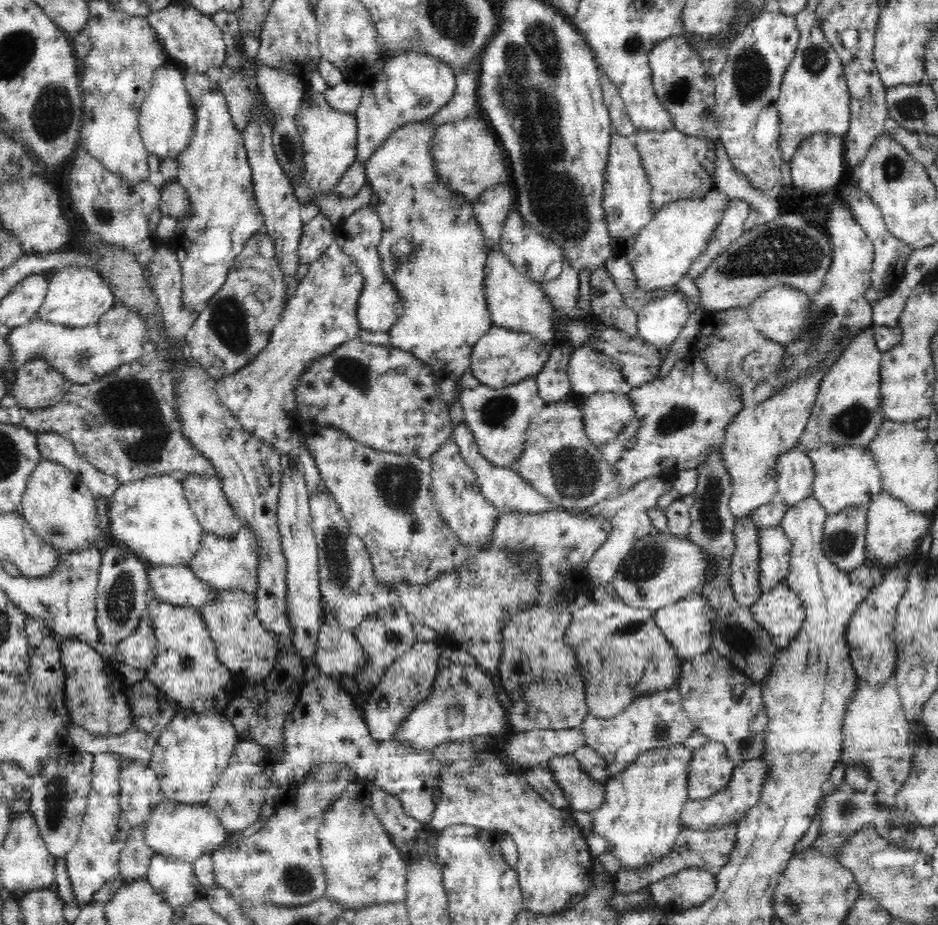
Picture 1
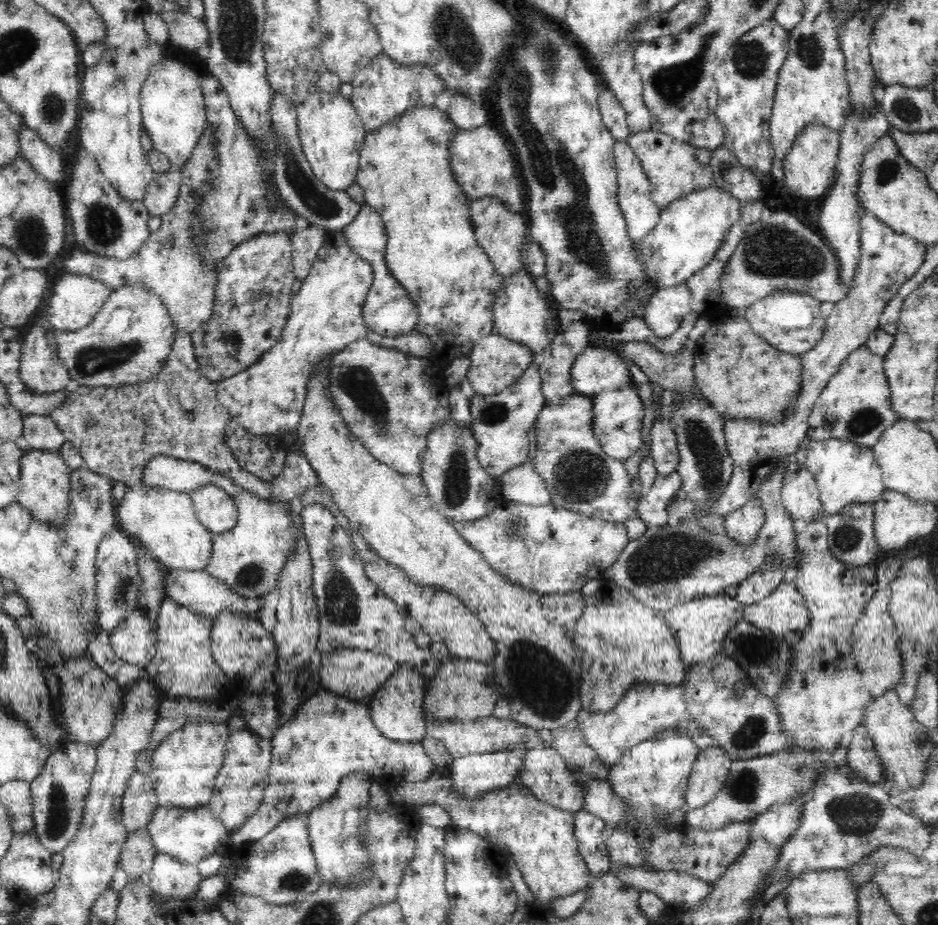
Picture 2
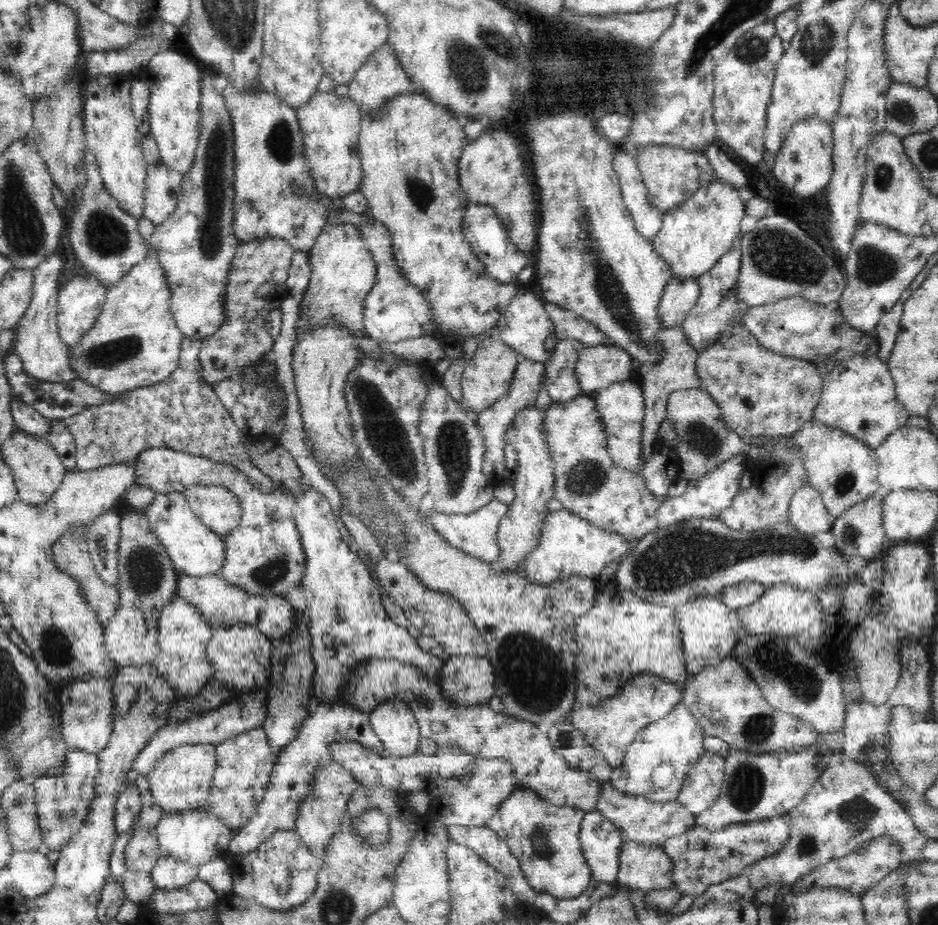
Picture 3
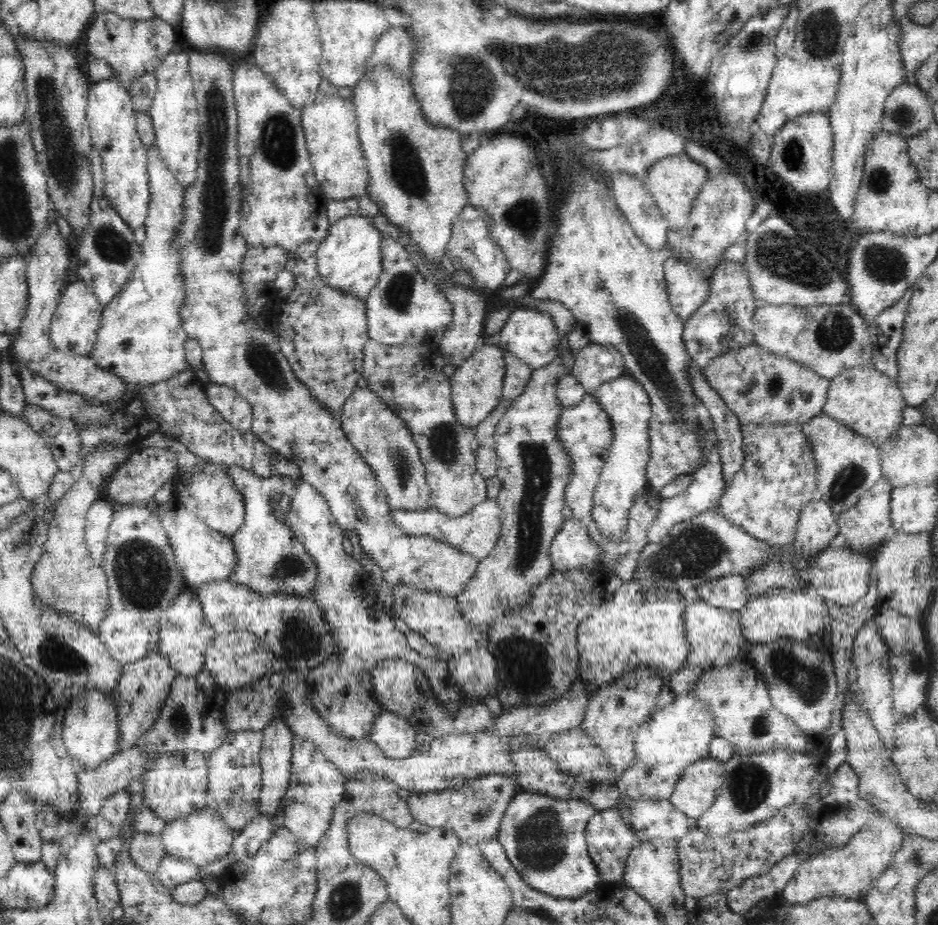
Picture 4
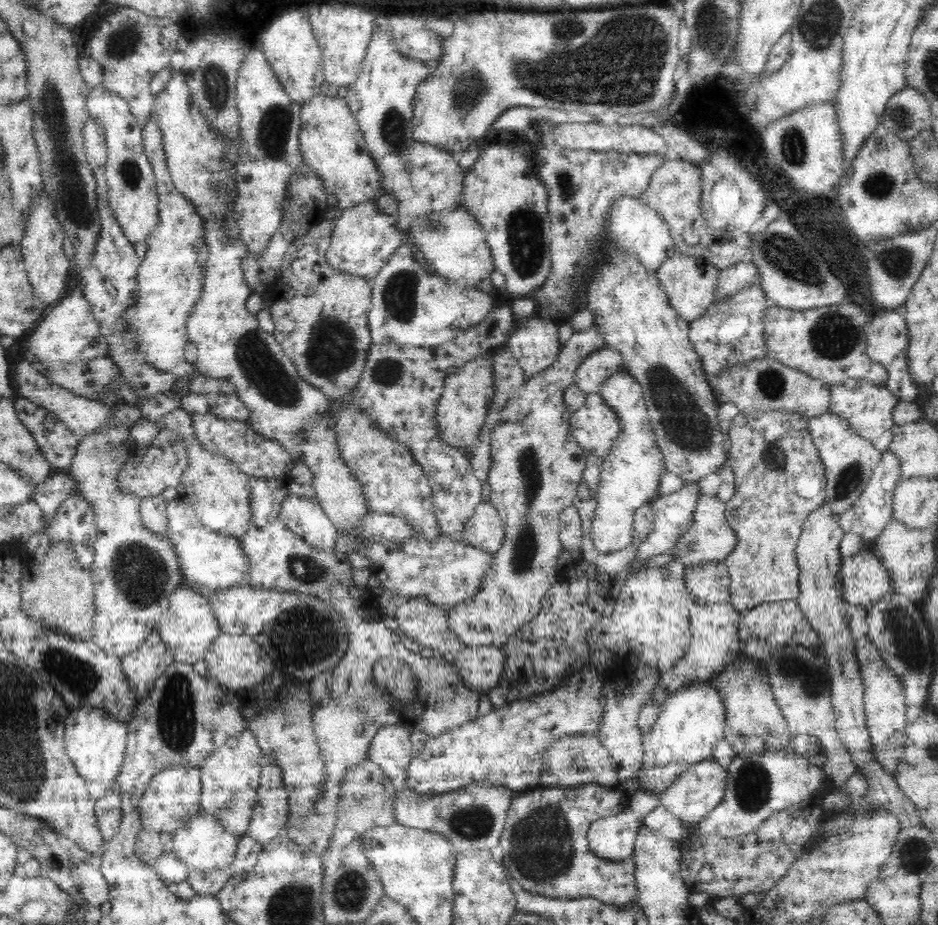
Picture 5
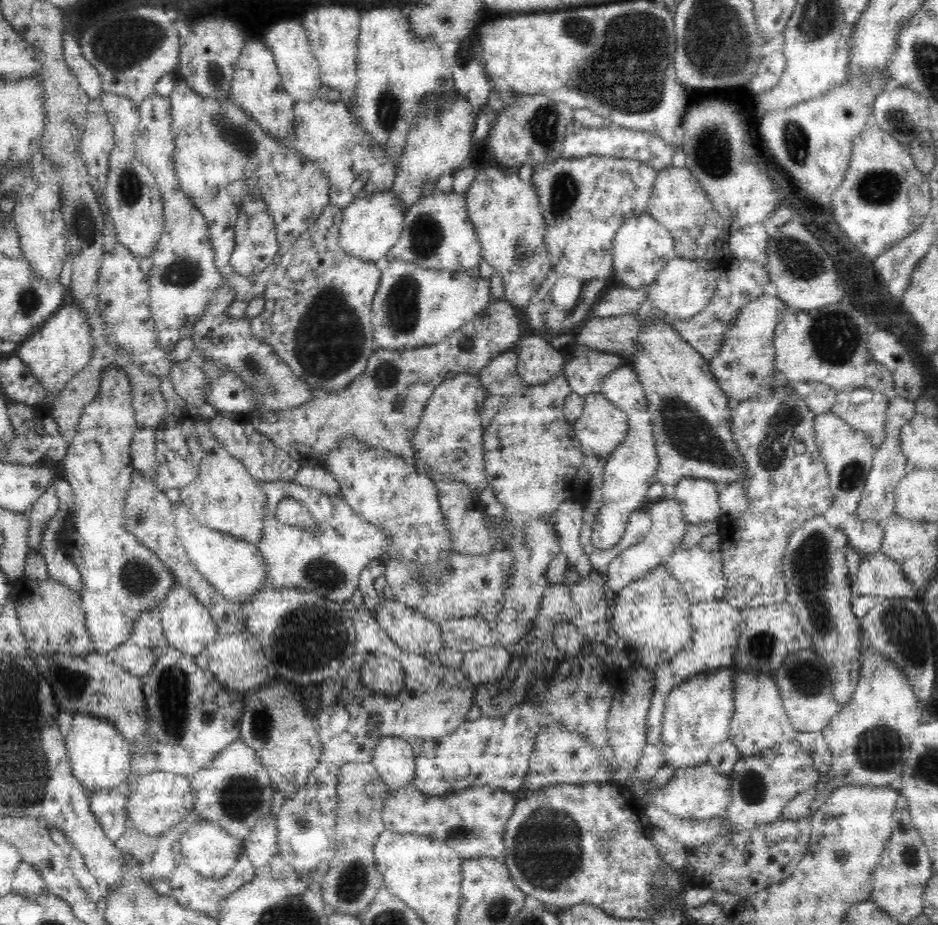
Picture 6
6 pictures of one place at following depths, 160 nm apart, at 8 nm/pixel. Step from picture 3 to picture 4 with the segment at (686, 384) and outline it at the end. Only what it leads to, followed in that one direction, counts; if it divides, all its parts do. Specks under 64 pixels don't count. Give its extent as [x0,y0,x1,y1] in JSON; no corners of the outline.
[688,370,745,487]

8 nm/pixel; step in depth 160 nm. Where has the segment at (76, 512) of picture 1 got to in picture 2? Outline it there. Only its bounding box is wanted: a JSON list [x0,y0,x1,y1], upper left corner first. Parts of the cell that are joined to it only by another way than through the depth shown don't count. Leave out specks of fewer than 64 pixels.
[17,447,71,524]

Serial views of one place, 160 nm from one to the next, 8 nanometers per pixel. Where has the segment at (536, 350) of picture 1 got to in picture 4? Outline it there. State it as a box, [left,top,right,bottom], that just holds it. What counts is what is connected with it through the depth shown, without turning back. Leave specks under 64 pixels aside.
[448,341,504,429]

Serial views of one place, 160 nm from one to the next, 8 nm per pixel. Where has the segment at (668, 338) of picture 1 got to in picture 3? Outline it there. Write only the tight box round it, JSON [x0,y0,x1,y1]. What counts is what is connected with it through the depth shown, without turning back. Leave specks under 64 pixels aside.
[659,274,701,326]

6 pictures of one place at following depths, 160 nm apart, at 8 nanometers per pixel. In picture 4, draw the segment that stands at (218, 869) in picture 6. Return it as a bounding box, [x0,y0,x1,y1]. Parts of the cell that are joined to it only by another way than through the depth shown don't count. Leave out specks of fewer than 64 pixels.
[161,808,238,867]

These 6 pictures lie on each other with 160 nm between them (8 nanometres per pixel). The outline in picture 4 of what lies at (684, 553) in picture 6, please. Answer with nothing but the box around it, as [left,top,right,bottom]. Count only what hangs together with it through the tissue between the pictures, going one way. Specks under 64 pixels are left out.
[696,574,748,611]

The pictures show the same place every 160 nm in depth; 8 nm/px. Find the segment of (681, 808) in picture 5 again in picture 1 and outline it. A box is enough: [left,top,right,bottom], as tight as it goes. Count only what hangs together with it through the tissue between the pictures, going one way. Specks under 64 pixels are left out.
[688,740,735,800]

